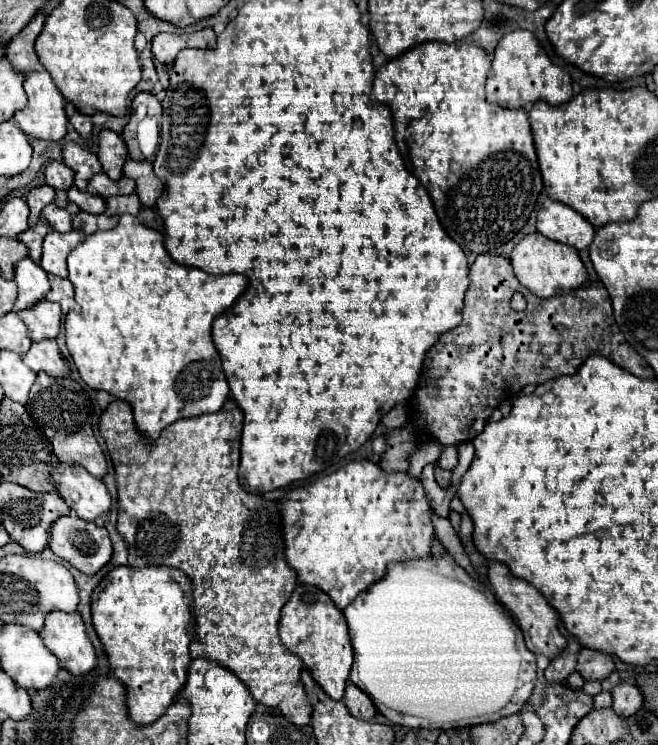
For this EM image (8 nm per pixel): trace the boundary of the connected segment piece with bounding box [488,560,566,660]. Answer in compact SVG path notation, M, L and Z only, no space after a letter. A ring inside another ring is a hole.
M488 560L488 580L490 580L500 604L516 618L518 626L522 628L528 650L534 652L534 654L544 654L550 660L554 656L558 656L566 646L566 638L562 638L562 634L558 630L560 616L554 608L548 606L546 598L532 584L528 584L526 580L512 576L512 572L506 568L506 564L502 564L498 560Z

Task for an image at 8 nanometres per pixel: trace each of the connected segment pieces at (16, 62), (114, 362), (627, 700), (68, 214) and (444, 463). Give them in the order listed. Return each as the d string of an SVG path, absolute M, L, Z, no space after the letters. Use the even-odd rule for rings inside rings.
M36 14L34 22L30 22L20 34L16 34L8 44L6 44L6 60L12 64L16 72L28 74L34 70L34 66L40 62L38 54L34 50L34 42L38 34L42 32L44 26L44 14Z
M122 214L118 226L90 234L68 256L68 280L74 284L80 312L68 312L66 346L82 376L94 390L106 390L130 402L136 428L156 440L160 432L180 420L206 412L216 412L230 396L220 354L212 342L212 322L224 314L246 290L248 278L242 274L208 274L194 266L178 264L164 248L164 234L138 222L132 214Z
M620 682L612 688L612 700L612 708L616 710L616 714L632 716L642 706L642 692L628 682Z
M48 204L42 210L42 216L50 222L50 226L56 232L68 232L72 228L72 216L78 212L80 208L76 204L68 204L66 208L58 208L56 204Z
M445 446L438 460L438 465L442 469L453 470L458 464L458 447Z

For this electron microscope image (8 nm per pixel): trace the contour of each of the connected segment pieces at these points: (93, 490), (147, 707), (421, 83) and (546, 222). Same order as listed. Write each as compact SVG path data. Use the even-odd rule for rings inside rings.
M58 464L54 468L54 486L78 518L94 522L110 510L110 494L102 480L88 474L82 466Z
M116 566L104 576L104 580L98 584L98 588L92 594L92 622L94 622L94 628L96 628L102 644L104 644L108 658L110 658L110 666L114 670L114 676L118 676L128 686L128 714L130 714L130 718L136 724L150 724L150 722L158 720L168 710L168 706L178 698L178 694L182 692L186 678L188 678L188 668L192 662L192 656L190 656L192 632L188 632L188 628L192 624L192 582L190 582L190 578L186 574L182 574L182 570L170 568L170 566L168 568L166 566L144 566L144 568Z
M466 40L454 44L424 42L376 70L372 86L374 102L386 104L392 110L396 140L404 144L412 174L432 196L444 230L454 242L474 254L492 252L514 238L528 222L544 186L528 112L524 108L502 108L486 100L484 82L488 70L490 56L478 44Z
M546 200L538 210L538 232L550 240L568 244L576 250L584 250L590 246L594 238L594 226L582 218L582 214L574 212L570 206Z

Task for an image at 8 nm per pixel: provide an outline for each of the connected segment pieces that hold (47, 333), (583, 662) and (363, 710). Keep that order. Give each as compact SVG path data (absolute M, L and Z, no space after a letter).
M40 300L32 308L20 310L18 316L28 326L28 334L34 342L56 338L60 332L60 304L50 300Z
M582 648L578 655L576 670L586 680L604 680L614 670L614 658L587 648Z
M348 682L346 686L346 694L344 694L344 702L350 710L352 716L360 718L360 720L372 720L376 716L376 706L374 702L368 698L366 692L362 692L358 686L354 686L352 682Z

